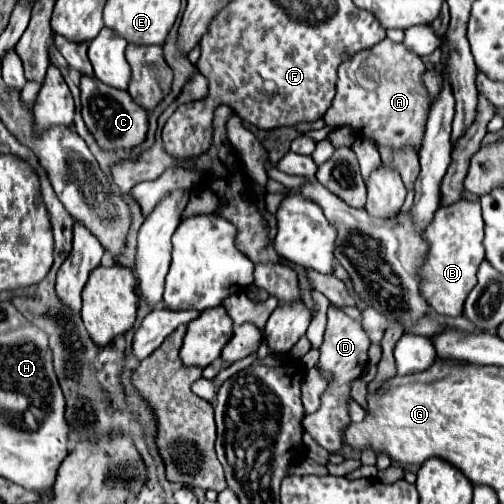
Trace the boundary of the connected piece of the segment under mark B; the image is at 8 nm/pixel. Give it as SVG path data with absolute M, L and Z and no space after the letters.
M458 200L456 204L442 206L436 212L434 222L424 232L430 250L426 254L426 264L422 270L422 294L432 310L446 316L460 316L464 310L464 300L476 286L476 272L484 260L484 222L480 212L480 202Z

